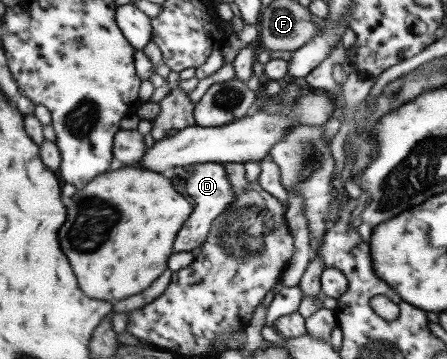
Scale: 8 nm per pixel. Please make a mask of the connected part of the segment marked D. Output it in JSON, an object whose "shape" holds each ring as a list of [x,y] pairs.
{"shape":[[[204,162],[189,166],[178,166],[171,174],[176,184],[177,190],[189,202],[192,202],[192,216],[185,222],[185,226],[181,228],[181,234],[177,234],[177,242],[175,242],[175,250],[177,252],[191,252],[207,240],[208,234],[212,232],[212,226],[215,225],[221,214],[227,212],[236,199],[237,194],[233,190],[233,186],[229,184],[229,176],[225,172],[225,166],[219,162]]]}

